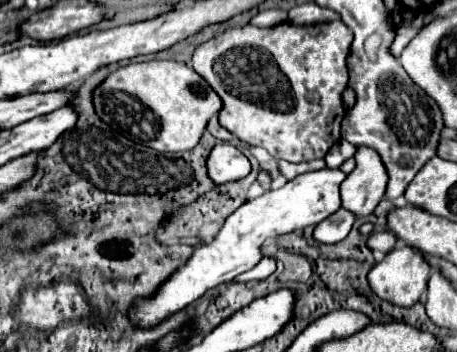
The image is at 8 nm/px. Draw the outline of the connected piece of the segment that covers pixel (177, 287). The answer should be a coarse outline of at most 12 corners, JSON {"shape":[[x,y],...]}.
{"shape":[[323,168],[239,206],[127,316],[141,330],[231,282],[267,238],[341,208]]}

